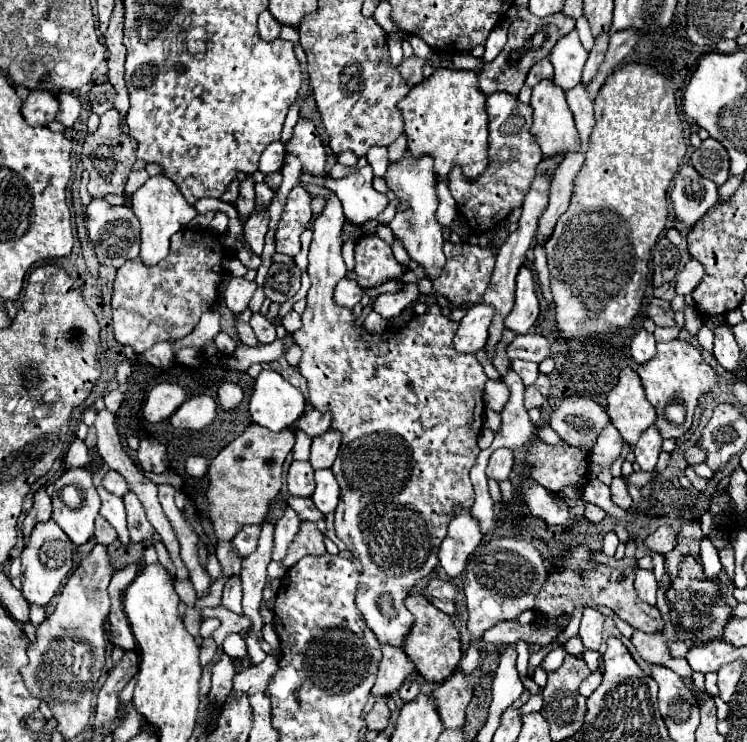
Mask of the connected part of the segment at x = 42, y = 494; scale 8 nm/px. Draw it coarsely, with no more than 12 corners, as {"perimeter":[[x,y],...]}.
{"perimeter":[[42,487],[22,521],[24,541],[38,523],[50,519],[52,503]]}

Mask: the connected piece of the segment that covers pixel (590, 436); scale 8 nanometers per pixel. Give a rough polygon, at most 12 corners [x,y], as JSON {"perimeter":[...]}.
{"perimeter":[[570,395],[550,413],[568,443],[592,449],[606,411]]}

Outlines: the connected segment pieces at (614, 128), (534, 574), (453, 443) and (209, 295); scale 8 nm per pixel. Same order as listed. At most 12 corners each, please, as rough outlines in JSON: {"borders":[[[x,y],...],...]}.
{"borders":[[[616,69],[546,241],[564,337],[642,307],[686,155],[674,85]],[[492,539],[464,579],[480,639],[534,609],[548,567],[524,539]],[[342,205],[312,225],[298,369],[342,433],[334,527],[356,607],[404,599],[468,511],[484,383],[438,305],[394,335],[332,297]],[[212,233],[116,273],[114,339],[142,353],[194,331],[226,277]]]}

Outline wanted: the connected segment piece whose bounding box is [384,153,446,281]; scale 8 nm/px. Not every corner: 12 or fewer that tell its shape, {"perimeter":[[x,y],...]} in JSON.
{"perimeter":[[428,155],[390,165],[388,189],[408,203],[388,223],[430,281],[446,257],[434,219],[436,175]]}

